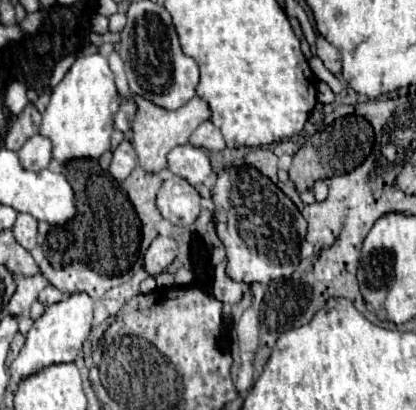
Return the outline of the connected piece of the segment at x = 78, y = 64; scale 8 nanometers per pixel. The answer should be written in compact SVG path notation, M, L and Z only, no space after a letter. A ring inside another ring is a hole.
M100 53L78 57L66 71L64 79L50 95L50 103L42 115L40 133L54 145L56 163L64 165L76 157L98 159L110 149L110 135L114 131L114 115L118 111L118 91L108 59Z

